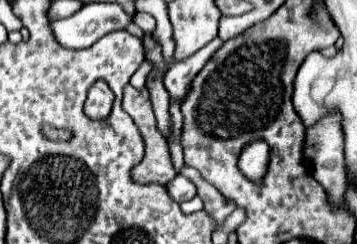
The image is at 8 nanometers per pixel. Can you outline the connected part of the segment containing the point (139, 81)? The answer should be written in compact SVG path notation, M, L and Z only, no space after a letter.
M143 62L143 64L139 66L139 70L133 74L133 78L131 78L131 86L137 88L137 90L143 90L143 88L145 88L145 76L147 76L147 72L149 72L149 64Z

